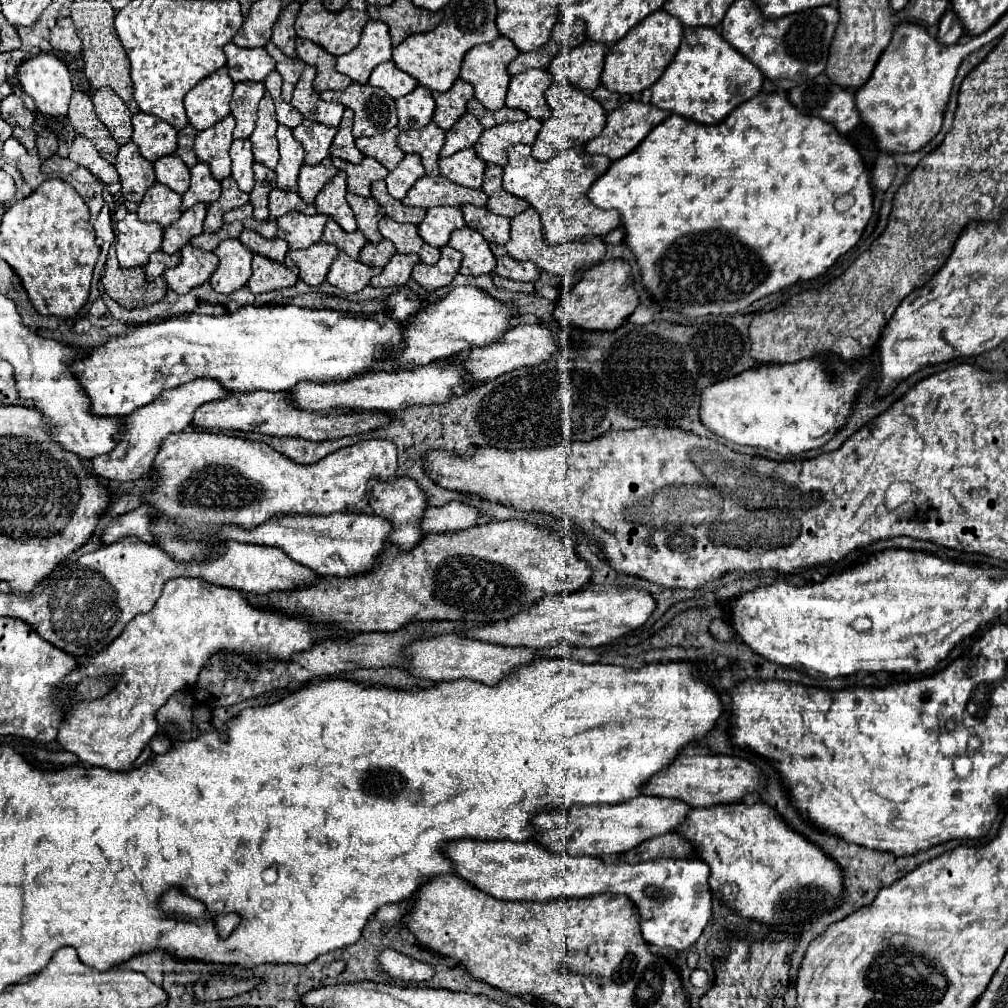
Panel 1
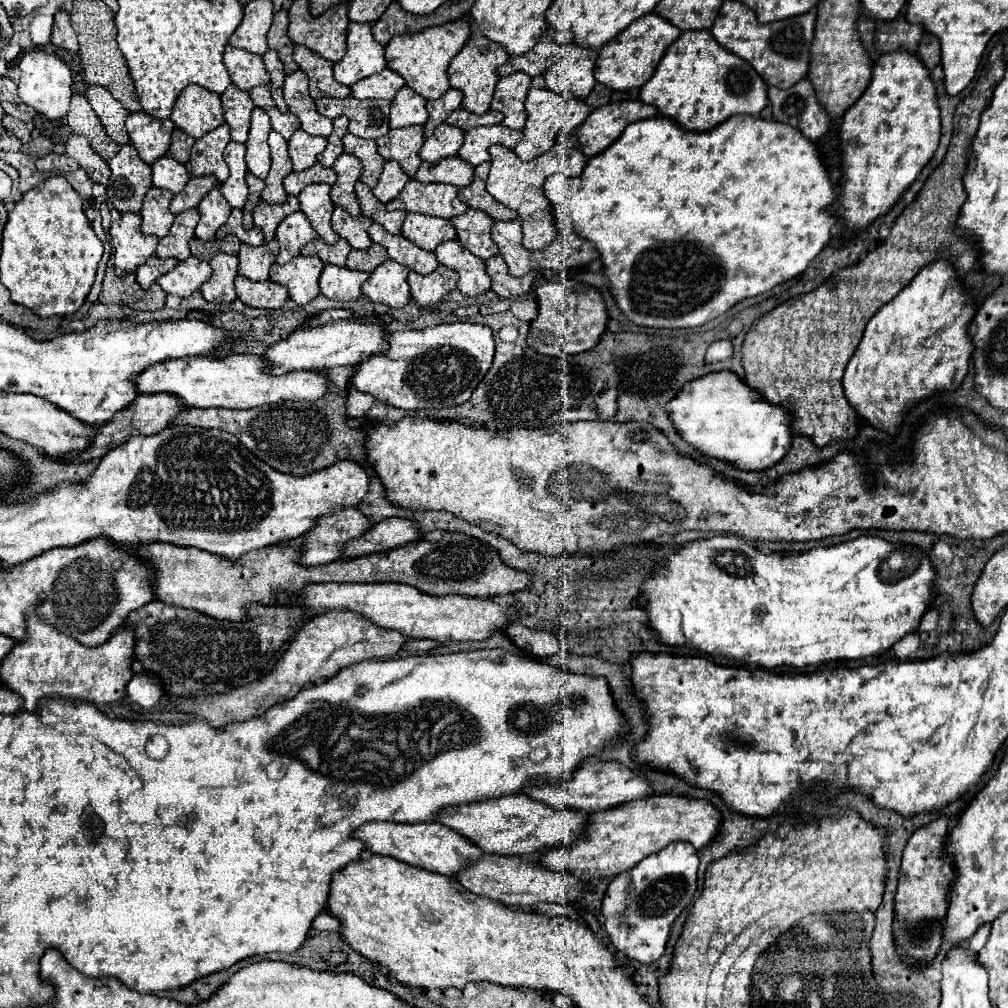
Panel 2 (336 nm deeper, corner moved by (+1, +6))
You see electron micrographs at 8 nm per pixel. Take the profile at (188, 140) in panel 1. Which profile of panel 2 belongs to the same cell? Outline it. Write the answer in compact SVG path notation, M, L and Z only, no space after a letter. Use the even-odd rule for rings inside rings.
M175 129L173 131L173 139L171 139L171 149L169 149L169 155L173 155L179 163L187 163L189 161L189 155L191 155L191 147L193 147L195 139L191 135L187 135L185 131L181 129Z

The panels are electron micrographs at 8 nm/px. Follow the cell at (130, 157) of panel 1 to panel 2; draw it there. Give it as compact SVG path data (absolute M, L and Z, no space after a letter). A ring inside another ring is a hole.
M123 145L119 149L119 153L107 161L109 167L111 167L111 181L107 185L107 201L121 213L127 213L127 211L135 211L139 213L141 209L141 203L143 203L143 197L145 193L151 189L151 165L143 163L137 155L137 149L133 145Z

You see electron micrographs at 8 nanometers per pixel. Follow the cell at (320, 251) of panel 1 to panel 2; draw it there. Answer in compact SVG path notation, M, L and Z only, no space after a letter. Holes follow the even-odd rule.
M297 255L289 263L273 263L271 279L289 289L289 297L305 305L319 295L319 275L323 271L323 261L313 255Z

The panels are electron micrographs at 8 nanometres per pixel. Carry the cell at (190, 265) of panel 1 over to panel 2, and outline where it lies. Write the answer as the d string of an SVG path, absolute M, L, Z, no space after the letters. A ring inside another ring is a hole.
M189 257L185 261L181 261L173 271L161 275L157 279L157 283L161 285L161 289L165 293L179 295L179 297L189 297L211 275L213 275L213 269L211 269L209 263L205 263L205 261L197 259L197 257Z

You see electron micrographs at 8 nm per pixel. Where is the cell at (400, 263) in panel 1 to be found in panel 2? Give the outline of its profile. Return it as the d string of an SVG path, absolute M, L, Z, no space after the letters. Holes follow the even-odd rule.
M387 259L363 283L363 295L371 301L385 303L389 307L403 307L409 301L407 275L409 267L399 265L393 259Z

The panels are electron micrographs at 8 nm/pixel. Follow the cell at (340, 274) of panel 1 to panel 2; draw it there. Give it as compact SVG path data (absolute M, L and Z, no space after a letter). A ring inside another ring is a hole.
M325 265L319 279L321 293L335 301L359 299L363 295L361 285L367 277L369 273L363 273L363 271L351 271L339 265Z

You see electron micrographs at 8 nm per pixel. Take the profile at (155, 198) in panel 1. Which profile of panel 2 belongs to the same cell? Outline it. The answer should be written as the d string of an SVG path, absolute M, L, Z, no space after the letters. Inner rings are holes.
M151 187L149 193L143 199L143 207L141 207L141 217L143 217L143 233L147 235L157 235L157 237L165 237L173 225L175 215L169 211L169 203L173 199L173 193L159 189L159 187Z

